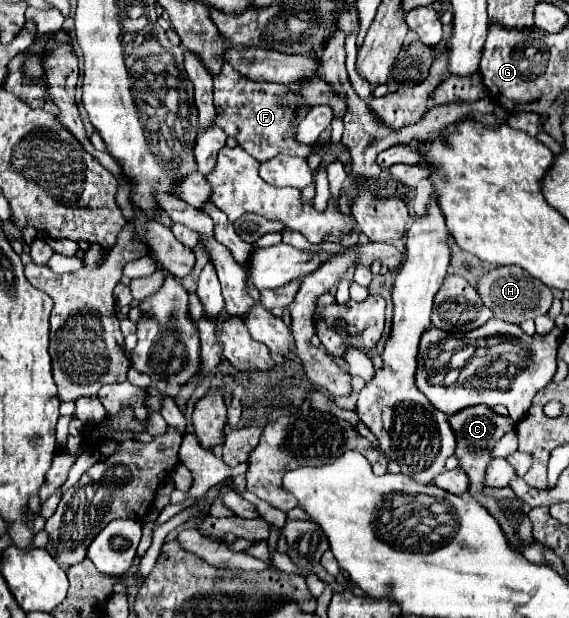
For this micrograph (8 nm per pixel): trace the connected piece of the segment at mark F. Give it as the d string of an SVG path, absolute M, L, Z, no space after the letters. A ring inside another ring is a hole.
M223 65L221 73L215 77L215 123L229 137L235 137L239 145L257 161L267 161L279 153L307 159L313 153L313 145L303 145L295 139L297 125L293 125L293 119L301 105L303 99L291 85L285 87L277 83L255 83L229 65Z

